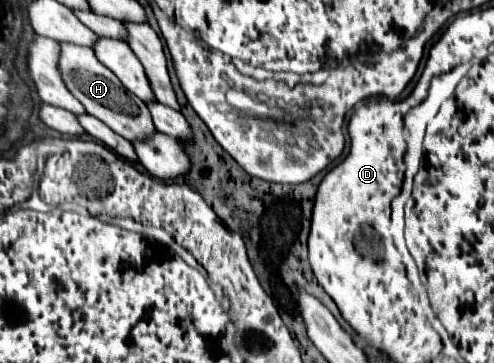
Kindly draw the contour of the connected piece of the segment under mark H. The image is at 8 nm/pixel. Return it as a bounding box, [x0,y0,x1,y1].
[59,42,155,140]

